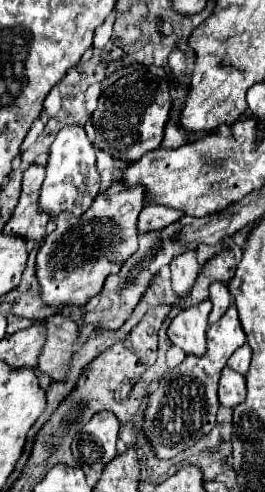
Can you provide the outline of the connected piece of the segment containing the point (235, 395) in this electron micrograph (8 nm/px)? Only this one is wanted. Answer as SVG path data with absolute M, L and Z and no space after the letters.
M226 367L222 371L220 383L218 383L218 397L220 397L220 403L224 407L234 409L236 405L240 405L246 399L246 379L244 379L244 375Z

